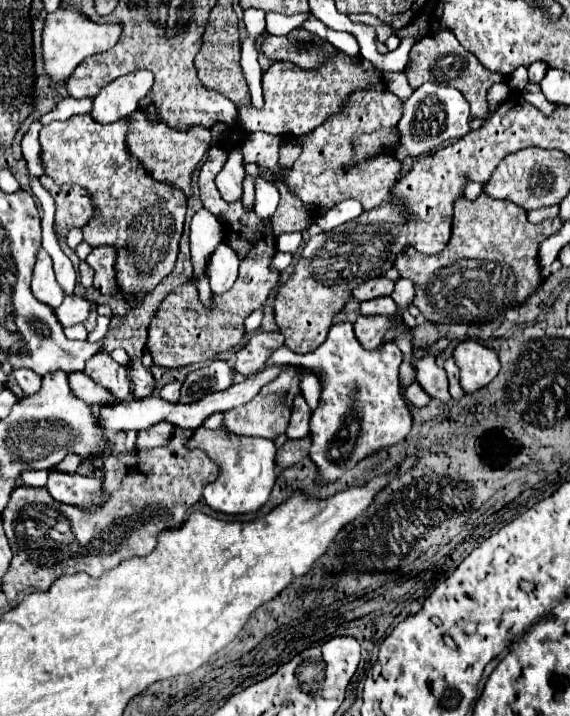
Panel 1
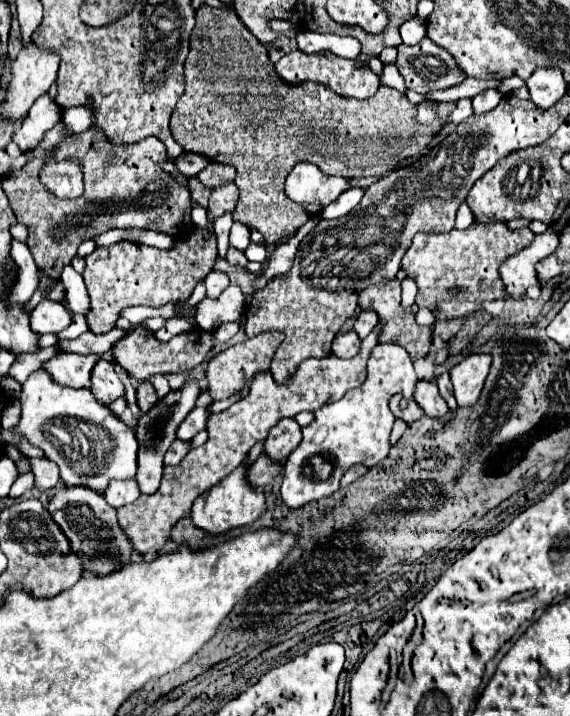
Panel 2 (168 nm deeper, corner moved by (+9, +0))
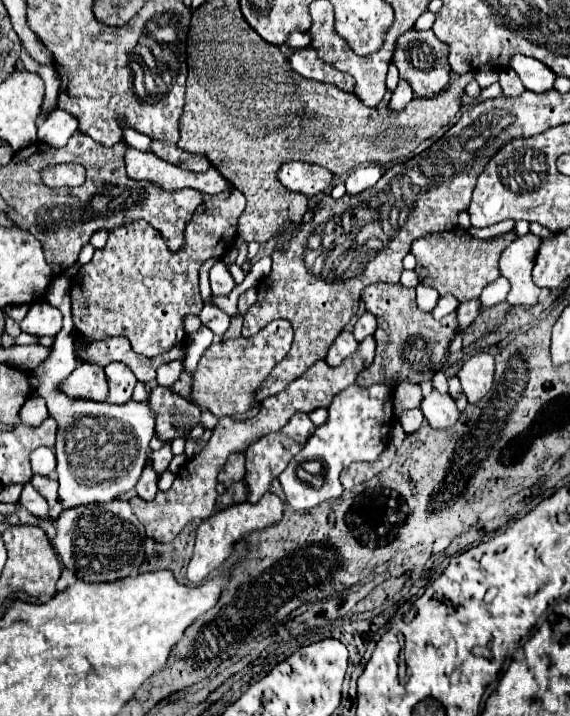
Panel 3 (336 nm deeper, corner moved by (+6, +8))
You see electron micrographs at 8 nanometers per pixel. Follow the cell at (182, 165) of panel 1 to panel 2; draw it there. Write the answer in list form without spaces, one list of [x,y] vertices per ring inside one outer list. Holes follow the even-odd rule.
[[[89,128],[83,134],[71,136],[63,148],[59,148],[59,158],[83,158],[85,192],[75,200],[59,200],[53,194],[43,194],[39,186],[37,168],[39,162],[29,162],[19,172],[9,172],[3,176],[1,186],[7,192],[9,204],[21,224],[29,226],[27,246],[43,272],[59,280],[61,270],[77,252],[83,240],[95,234],[107,232],[111,228],[139,228],[155,230],[171,236],[185,234],[191,226],[191,192],[189,184],[179,184],[169,172],[161,168],[163,162],[175,164],[167,156],[163,142],[155,136],[143,138],[133,144],[113,144],[101,128]]]

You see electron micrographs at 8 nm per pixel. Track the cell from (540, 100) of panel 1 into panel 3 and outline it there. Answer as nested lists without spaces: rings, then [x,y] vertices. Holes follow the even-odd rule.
[[[510,68],[500,72],[500,86],[502,86],[502,94],[504,96],[518,96],[518,94],[522,94],[526,90],[522,86],[522,82],[518,80],[516,72],[512,72]]]

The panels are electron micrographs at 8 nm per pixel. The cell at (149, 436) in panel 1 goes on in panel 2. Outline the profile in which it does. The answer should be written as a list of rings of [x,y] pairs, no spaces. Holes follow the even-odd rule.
[[[189,378],[183,388],[179,390],[171,390],[165,398],[159,400],[159,404],[155,404],[149,412],[141,414],[135,426],[135,438],[139,442],[139,452],[137,452],[137,482],[143,494],[153,494],[159,488],[161,482],[161,474],[163,474],[163,456],[167,452],[167,448],[171,446],[171,442],[177,438],[175,432],[179,428],[179,424],[183,422],[183,418],[189,414],[189,410],[193,408],[193,404],[197,402],[201,394],[201,386],[199,380]]]

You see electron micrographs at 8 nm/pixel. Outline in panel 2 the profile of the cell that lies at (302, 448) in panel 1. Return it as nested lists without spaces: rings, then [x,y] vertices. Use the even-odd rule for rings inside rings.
[[[261,454],[249,468],[247,476],[251,480],[251,484],[255,484],[255,488],[261,488],[261,486],[267,486],[277,474],[281,474],[283,470],[283,464],[271,460],[267,454]]]

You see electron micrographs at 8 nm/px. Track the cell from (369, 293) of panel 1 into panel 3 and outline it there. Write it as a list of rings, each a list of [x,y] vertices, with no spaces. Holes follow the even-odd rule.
[[[370,284],[362,290],[362,300],[366,310],[378,320],[378,330],[374,334],[378,346],[374,362],[358,374],[356,384],[368,388],[372,384],[392,384],[392,380],[396,386],[402,382],[422,384],[424,380],[432,380],[432,376],[442,370],[446,350],[458,332],[456,312],[442,320],[434,320],[430,312],[418,308],[414,288],[404,288],[402,284]]]

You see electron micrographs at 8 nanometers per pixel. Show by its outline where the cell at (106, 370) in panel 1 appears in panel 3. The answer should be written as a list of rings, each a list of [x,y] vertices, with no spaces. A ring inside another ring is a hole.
[[[108,364],[106,368],[106,378],[110,384],[110,394],[108,394],[108,402],[112,404],[126,404],[132,398],[132,390],[136,386],[136,376],[132,374],[132,370],[126,364]]]

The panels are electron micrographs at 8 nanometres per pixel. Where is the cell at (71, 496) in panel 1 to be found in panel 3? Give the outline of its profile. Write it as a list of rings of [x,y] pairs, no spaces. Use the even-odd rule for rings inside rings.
[[[114,500],[110,504],[88,504],[62,512],[56,526],[54,548],[64,568],[72,570],[78,580],[98,584],[128,578],[132,570],[140,568],[144,560],[144,540],[144,526],[134,516],[130,504]]]

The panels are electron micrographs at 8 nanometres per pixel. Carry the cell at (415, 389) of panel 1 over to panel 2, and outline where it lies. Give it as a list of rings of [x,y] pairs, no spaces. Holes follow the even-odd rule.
[[[411,398],[411,400],[407,400],[407,402],[403,404],[403,408],[395,406],[395,408],[393,408],[393,412],[395,412],[395,416],[403,418],[407,424],[411,424],[411,422],[415,422],[415,420],[419,420],[419,418],[423,416],[423,410],[417,406],[417,402],[415,402],[413,398]]]

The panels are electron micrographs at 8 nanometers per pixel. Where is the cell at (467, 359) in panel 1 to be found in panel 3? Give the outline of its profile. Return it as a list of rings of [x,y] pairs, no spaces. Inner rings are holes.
[[[488,352],[474,354],[458,372],[462,390],[470,404],[476,404],[486,396],[494,384],[494,356]]]

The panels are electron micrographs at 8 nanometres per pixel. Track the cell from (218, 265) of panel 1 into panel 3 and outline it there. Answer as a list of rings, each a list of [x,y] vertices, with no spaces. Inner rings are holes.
[[[216,262],[210,270],[210,288],[214,296],[220,294],[230,294],[234,288],[234,278],[224,262]]]

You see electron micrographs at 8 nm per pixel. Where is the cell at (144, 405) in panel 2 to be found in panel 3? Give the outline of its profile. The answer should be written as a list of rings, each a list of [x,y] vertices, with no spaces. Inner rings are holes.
[[[156,386],[150,392],[150,406],[156,412],[156,436],[162,442],[188,438],[192,428],[200,424],[200,408],[172,392],[170,388]]]

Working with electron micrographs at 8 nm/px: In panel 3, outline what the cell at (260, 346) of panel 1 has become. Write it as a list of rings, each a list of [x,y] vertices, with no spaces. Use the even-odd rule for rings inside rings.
[[[274,320],[252,338],[216,340],[202,354],[198,368],[192,374],[192,402],[216,418],[244,414],[254,408],[254,392],[270,370],[288,354],[292,346],[292,328],[288,320]]]

